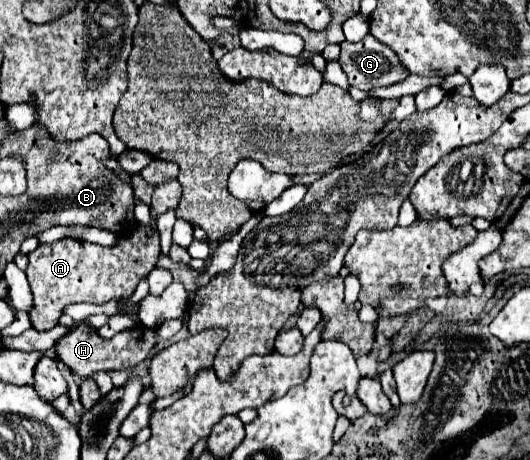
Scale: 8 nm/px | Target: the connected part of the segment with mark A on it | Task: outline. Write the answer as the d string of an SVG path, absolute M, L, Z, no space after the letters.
M136 227L132 233L120 237L116 247L102 247L96 243L84 243L76 239L60 239L54 243L40 243L38 249L28 253L28 269L26 277L34 295L34 309L30 311L30 319L34 329L52 329L62 315L62 309L70 303L106 303L116 297L130 297L142 277L154 269L156 259L160 255L160 243L156 231L148 231L144 227Z

